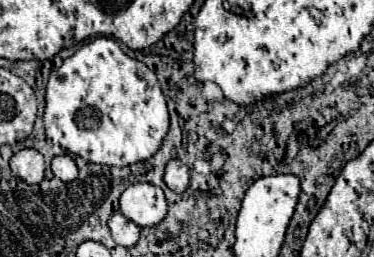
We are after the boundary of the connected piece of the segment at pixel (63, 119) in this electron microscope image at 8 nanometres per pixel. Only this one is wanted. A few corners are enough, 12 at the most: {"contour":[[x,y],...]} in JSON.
{"contour":[[113,38],[51,72],[43,122],[87,162],[151,158],[169,130],[155,72]]}

